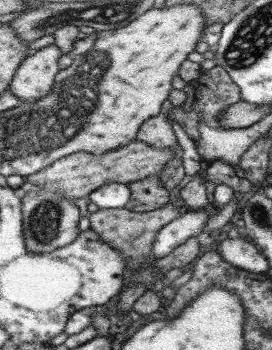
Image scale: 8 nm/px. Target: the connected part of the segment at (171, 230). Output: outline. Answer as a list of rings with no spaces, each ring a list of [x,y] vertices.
[[[214,206],[207,209],[201,208],[201,210],[188,210],[181,213],[179,217],[175,217],[171,223],[163,226],[151,243],[151,254],[154,262],[185,243],[187,239],[200,234],[207,218],[212,216],[215,210]]]

